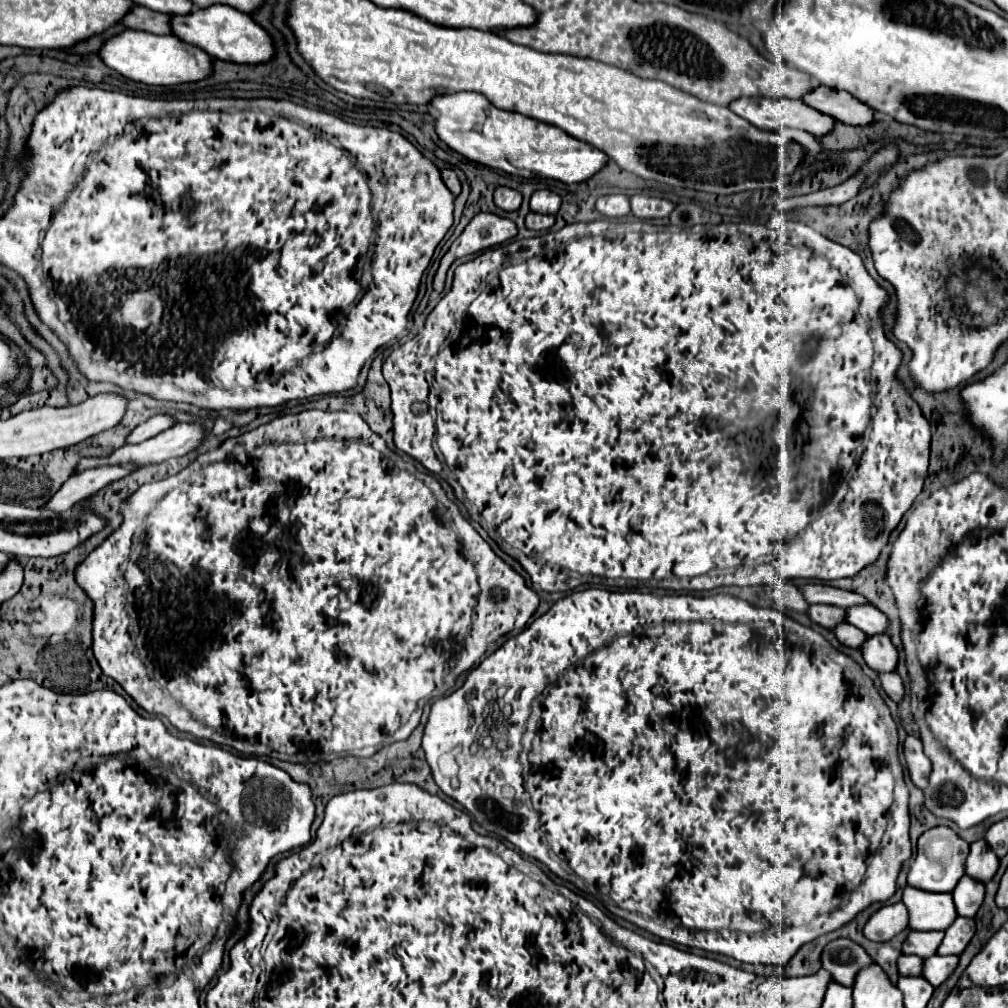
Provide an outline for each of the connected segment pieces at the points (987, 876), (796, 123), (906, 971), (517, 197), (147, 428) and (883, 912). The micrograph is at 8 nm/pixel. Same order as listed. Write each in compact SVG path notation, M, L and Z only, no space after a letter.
M986 839L974 841L970 845L970 855L966 861L966 875L970 875L976 881L990 881L998 871L998 857L986 843Z
M742 97L740 101L732 101L732 107L730 107L736 115L744 117L746 121L750 121L754 127L758 129L764 129L764 131L778 131L782 127L792 127L792 129L802 129L802 131L808 131L816 137L824 137L828 135L836 121L834 117L830 115L824 115L816 109L812 109L810 105L806 105L804 101L794 101L794 99L764 99L764 97Z
M902 955L898 959L900 975L922 975L922 965L924 965L924 959L916 955Z
M498 187L494 193L494 203L504 211L518 211L522 203L522 195L510 187Z
M160 413L160 415L154 415L150 417L146 423L138 425L134 431L132 431L132 437L128 437L128 443L142 443L146 439L152 439L156 435L160 435L162 431L170 429L172 425L176 425L176 419L166 415L166 413Z
M894 903L878 909L866 923L864 935L870 941L890 941L908 927L908 909L904 903Z

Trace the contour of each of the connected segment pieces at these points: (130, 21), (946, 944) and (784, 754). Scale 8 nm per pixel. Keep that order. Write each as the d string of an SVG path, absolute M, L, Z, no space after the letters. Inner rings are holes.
M134 7L132 13L128 13L124 17L124 23L122 29L140 29L140 31L148 31L148 33L156 33L156 35L168 35L172 33L172 27L170 27L170 15L164 15L164 13L156 13L148 7Z
M958 917L948 929L946 929L946 937L942 941L942 945L938 947L940 955L960 955L966 945L970 943L970 939L974 937L976 927L974 927L974 919L968 917Z
M596 587L558 599L542 617L534 619L522 633L506 639L500 649L496 649L476 669L472 669L460 689L434 701L422 737L422 749L426 753L434 781L448 797L458 801L464 811L472 815L488 833L502 835L524 855L544 863L560 879L566 879L580 891L596 897L612 915L626 919L636 927L676 945L726 955L742 963L778 967L786 967L804 943L840 929L872 903L888 901L896 893L898 873L904 861L908 861L912 855L909 791L898 758L898 743L897 723L870 677L862 673L862 667L848 655L834 649L820 633L786 617L782 611L774 607L754 607L748 601L726 593L698 597L660 595L633 589L609 591ZM548 677L556 677L556 681L550 685L548 695L542 701L542 725L528 753L530 775L524 781L526 789L516 787L516 781L522 783L518 763L522 749L520 737L526 731L530 705L534 697L544 691L544 685L548 685ZM500 687L504 687L504 703L510 707L510 715L504 719L506 731L502 733L508 745L504 749L486 747L482 753L478 753L480 757L460 755L458 773L454 777L442 775L438 765L440 757L454 747L472 745L472 729L480 719L482 707L486 705L484 691L494 691ZM490 775L498 795L494 795L494 789L490 791ZM506 785L514 789L512 801L502 795L502 787ZM528 795L530 805L524 803ZM886 831L888 839L884 845L882 837Z

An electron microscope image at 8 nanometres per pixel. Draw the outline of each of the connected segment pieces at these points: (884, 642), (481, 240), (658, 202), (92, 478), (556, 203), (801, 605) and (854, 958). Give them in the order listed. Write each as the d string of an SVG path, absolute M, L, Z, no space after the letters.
M874 635L862 647L864 661L878 673L890 673L898 667L898 649L892 645L888 635Z
M478 213L442 257L433 279L434 291L441 293L444 290L447 271L456 259L478 253L494 245L502 245L504 241L510 241L514 237L516 237L516 225L510 219L498 217L494 213Z
M634 195L630 197L632 205L632 215L638 219L662 219L668 217L674 205L666 199L658 197L648 197L648 195Z
M124 463L124 465L106 465L106 467L96 467L96 469L86 469L82 473L74 473L64 487L60 487L60 491L56 493L56 497L52 497L52 501L46 505L46 509L50 511L64 511L74 507L78 501L98 493L100 489L104 489L106 485L120 481L124 477L128 477L132 471L140 469L142 465L138 463Z
M536 191L530 199L530 209L542 215L556 215L560 209L560 197L550 191Z
M776 585L772 589L772 603L774 607L778 609L792 609L792 611L798 611L798 613L806 613L810 603L804 599L802 591L796 587L796 585Z
M834 939L824 947L822 967L828 969L836 983L852 987L860 969L872 965L874 959L850 939Z

